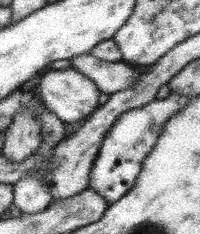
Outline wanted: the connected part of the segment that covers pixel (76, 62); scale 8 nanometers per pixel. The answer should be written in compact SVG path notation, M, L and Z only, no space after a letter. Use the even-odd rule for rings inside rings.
M92 54L69 59L72 68L96 83L100 92L112 94L132 88L140 80L141 72L124 61L108 62Z

